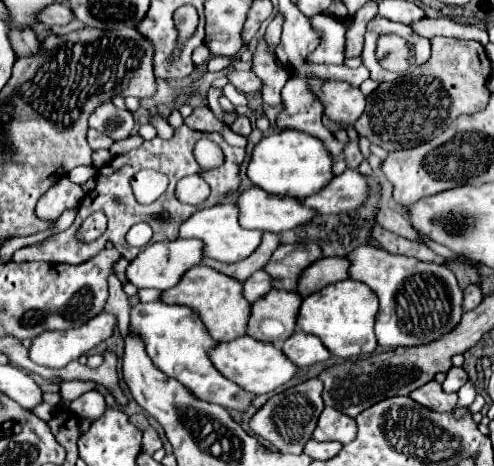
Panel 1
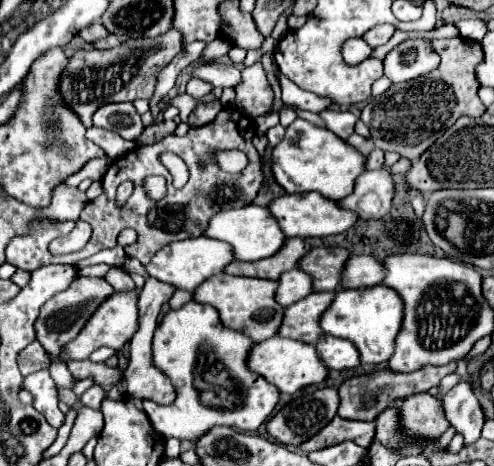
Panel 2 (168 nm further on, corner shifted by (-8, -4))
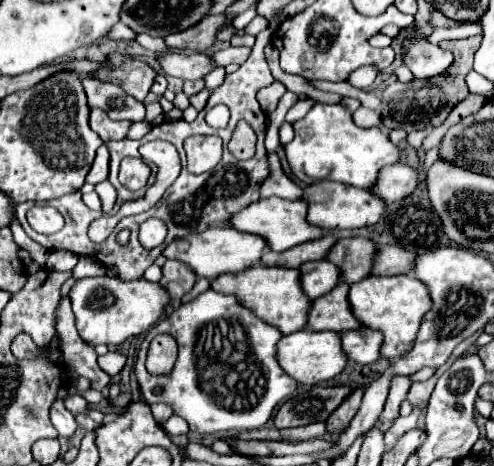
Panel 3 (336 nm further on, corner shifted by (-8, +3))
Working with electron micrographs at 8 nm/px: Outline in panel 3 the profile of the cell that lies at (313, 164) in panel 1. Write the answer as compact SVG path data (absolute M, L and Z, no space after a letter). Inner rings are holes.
M316 103L310 113L294 123L294 139L284 147L292 173L306 185L316 181L340 181L354 187L370 189L382 167L396 163L402 157L398 145L394 145L380 127L362 129L352 121L352 113L346 105Z

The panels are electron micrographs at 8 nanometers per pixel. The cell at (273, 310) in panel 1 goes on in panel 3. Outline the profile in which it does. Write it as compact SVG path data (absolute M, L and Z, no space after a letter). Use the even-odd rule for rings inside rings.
M348 283L336 285L332 293L318 297L312 303L306 329L310 331L352 331L360 329L362 323L354 317L348 301Z

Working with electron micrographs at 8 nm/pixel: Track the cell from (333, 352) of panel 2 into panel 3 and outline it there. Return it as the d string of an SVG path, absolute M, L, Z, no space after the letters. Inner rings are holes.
M356 329L342 333L342 345L348 353L350 361L356 363L374 363L380 359L380 347L382 347L384 335L376 329Z

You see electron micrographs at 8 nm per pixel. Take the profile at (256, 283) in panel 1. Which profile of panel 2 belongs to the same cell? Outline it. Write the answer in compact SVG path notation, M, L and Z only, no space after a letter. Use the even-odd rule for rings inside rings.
M288 270L278 278L278 288L276 288L276 302L280 306L288 306L296 300L302 300L312 292L312 278L304 274L302 270Z

